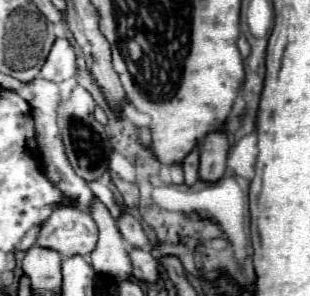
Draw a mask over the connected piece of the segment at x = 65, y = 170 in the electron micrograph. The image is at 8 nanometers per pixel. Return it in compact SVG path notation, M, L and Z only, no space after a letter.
M35 78L35 110L33 118L35 118L35 130L37 130L37 142L39 142L39 154L41 154L41 162L43 162L43 170L47 170L47 178L51 178L51 182L55 182L55 186L59 186L61 190L67 190L67 194L75 194L75 198L79 198L79 206L81 210L87 210L87 206L91 204L91 200L95 198L93 192L89 190L87 182L83 178L75 178L75 172L65 156L63 150L63 142L59 138L59 126L57 126L57 108L59 108L59 100L61 100L61 90L57 84L47 82L43 78Z

